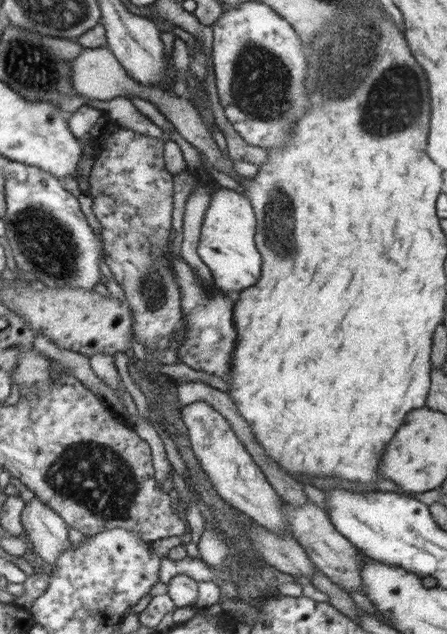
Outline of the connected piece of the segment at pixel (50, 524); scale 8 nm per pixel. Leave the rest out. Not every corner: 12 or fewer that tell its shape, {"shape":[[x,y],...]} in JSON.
{"shape":[[36,497],[21,523],[52,568],[73,547],[68,523]]}

